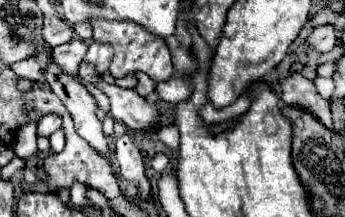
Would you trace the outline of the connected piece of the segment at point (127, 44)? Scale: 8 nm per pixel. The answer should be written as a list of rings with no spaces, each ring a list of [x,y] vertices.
[[[91,18],[89,22],[93,26],[93,40],[107,42],[115,48],[115,58],[111,60],[111,66],[109,66],[109,72],[115,80],[131,72],[145,72],[155,82],[163,82],[173,76],[175,68],[173,68],[171,54],[169,54],[165,40],[145,32],[145,28],[133,22],[109,22],[109,20],[99,20],[99,18]]]

